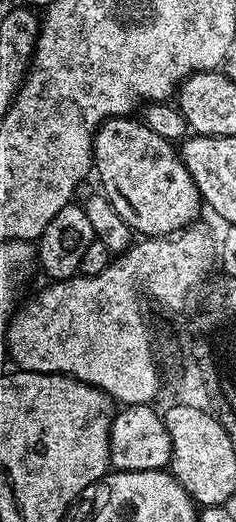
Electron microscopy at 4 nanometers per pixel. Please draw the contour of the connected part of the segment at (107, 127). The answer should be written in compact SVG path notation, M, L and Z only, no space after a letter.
M114 117L108 119L106 123L101 124L101 128L97 130L97 136L93 139L93 167L95 168L95 175L101 178L100 190L104 196L109 199L111 205L114 206L115 212L119 213L119 217L126 222L129 228L132 228L138 236L152 237L155 235L164 235L166 237L170 235L176 235L188 228L190 224L194 222L193 219L200 211L203 211L203 200L199 189L195 185L195 181L191 177L191 173L187 173L187 165L183 165L181 156L176 146L172 147L159 132L153 127L148 127L145 123L140 123L139 120L133 119L134 117Z

